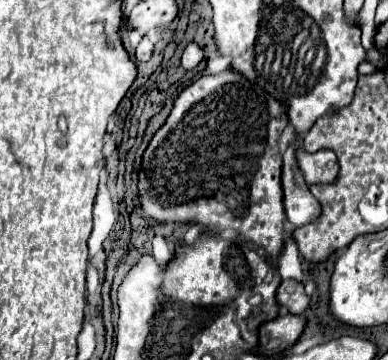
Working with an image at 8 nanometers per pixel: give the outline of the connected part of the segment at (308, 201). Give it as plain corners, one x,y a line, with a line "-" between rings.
295,141
283,153
283,191
285,191
287,219
295,227
301,227
301,225
307,225
309,221
315,221
321,215
321,205
317,205
307,183
303,181
303,175
295,159
297,147
299,147
299,141

